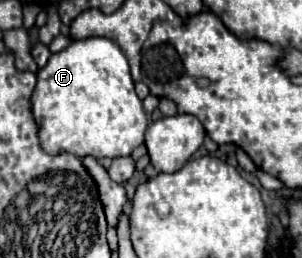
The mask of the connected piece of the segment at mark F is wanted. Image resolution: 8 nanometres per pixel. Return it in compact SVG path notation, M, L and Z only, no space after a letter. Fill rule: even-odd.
M90 37L72 41L66 49L54 53L48 63L38 71L38 83L34 87L32 115L38 125L38 139L48 155L74 153L78 157L122 157L130 155L138 145L144 143L146 113L142 101L134 93L134 81L130 77L128 59L122 49L104 37Z

